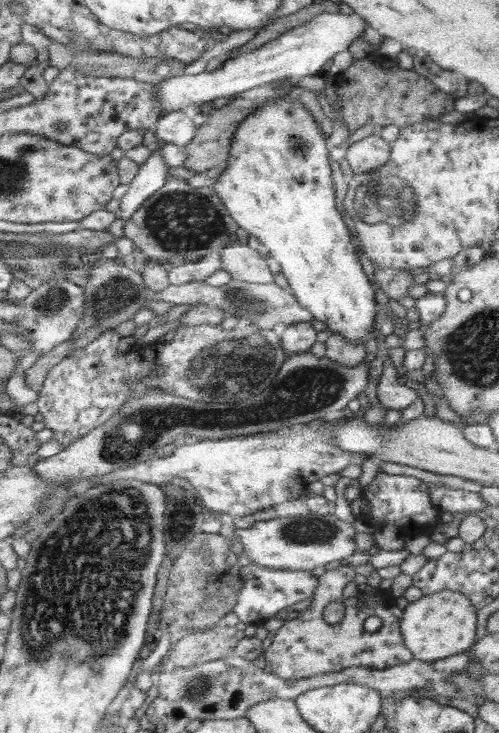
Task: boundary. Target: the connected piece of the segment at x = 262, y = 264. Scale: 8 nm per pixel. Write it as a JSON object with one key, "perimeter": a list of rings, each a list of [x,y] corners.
{"perimeter":[[[233,242],[220,250],[222,268],[232,279],[253,282],[255,284],[273,284],[274,275],[271,274],[265,258],[257,249],[248,244]]]}

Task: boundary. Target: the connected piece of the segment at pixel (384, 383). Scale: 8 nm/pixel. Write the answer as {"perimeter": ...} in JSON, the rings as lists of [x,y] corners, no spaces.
{"perimeter":[[[386,358],[383,362],[378,383],[376,384],[376,395],[383,407],[402,411],[402,409],[418,402],[417,400],[421,399],[421,396],[419,396],[417,390],[413,390],[413,384],[401,385],[397,382],[397,378],[398,375],[395,367],[389,358]]]}

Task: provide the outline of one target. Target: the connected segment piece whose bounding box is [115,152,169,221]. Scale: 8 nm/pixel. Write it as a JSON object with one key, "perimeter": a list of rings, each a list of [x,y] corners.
{"perimeter":[[[153,152],[140,166],[140,172],[135,176],[129,189],[120,200],[120,207],[116,216],[124,221],[133,218],[133,214],[143,206],[153,194],[161,191],[168,182],[169,167],[163,161],[160,152]]]}

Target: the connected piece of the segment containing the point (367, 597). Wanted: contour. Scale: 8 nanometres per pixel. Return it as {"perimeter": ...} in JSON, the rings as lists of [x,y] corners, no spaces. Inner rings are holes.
{"perimeter":[[[347,565],[323,573],[319,577],[320,586],[312,599],[299,608],[298,618],[283,623],[277,630],[264,652],[267,665],[276,676],[283,677],[284,680],[302,680],[341,672],[351,667],[386,670],[415,659],[413,651],[405,643],[402,620],[397,618],[390,608],[392,603],[399,604],[402,600],[393,598],[389,590],[377,588],[374,593],[359,592],[356,597],[343,602],[345,616],[341,622],[331,625],[325,622],[325,606],[343,596],[346,582],[353,577],[354,571]],[[370,616],[383,619],[381,628],[372,634],[362,628],[362,623]]]}

